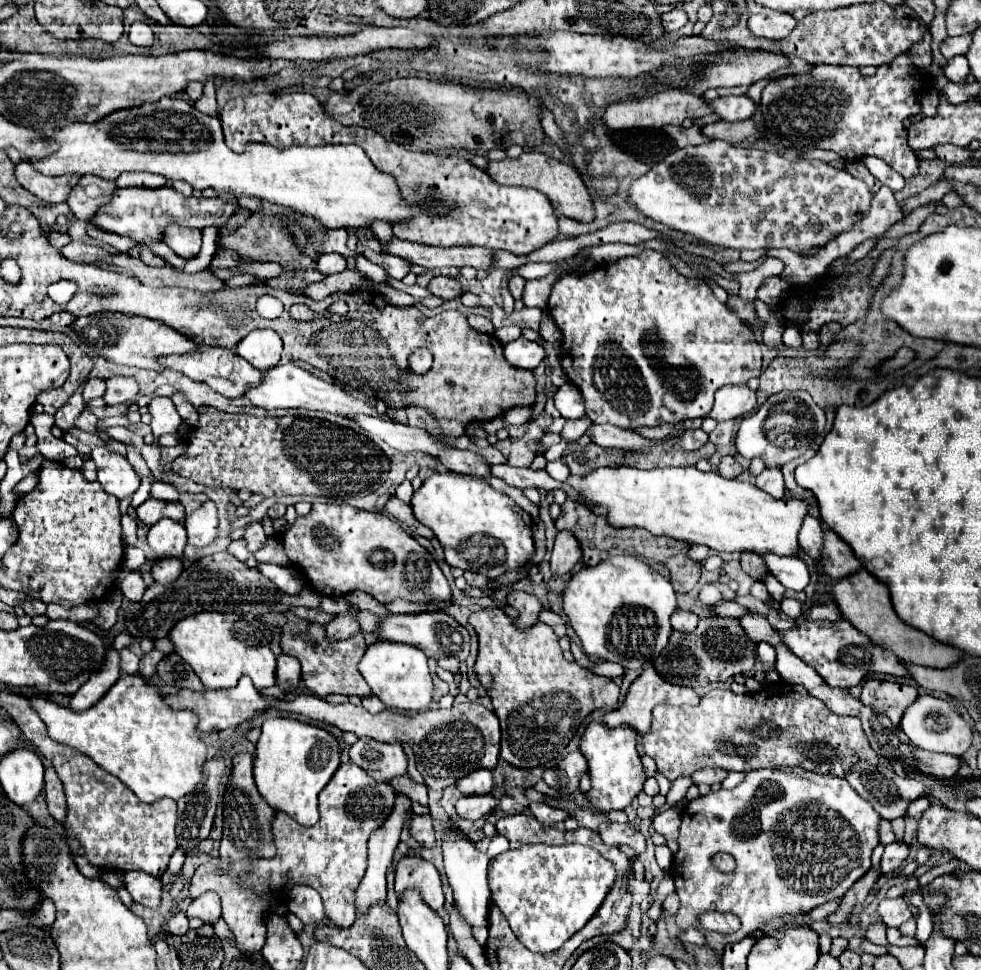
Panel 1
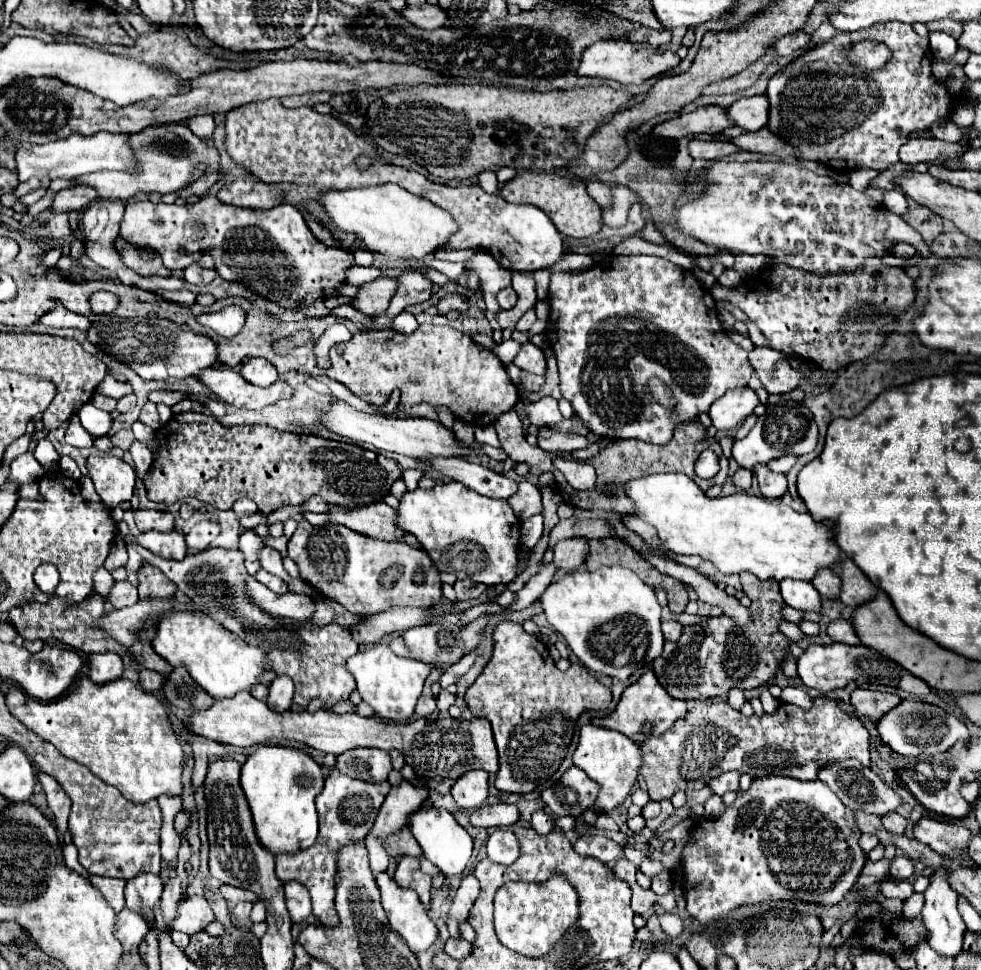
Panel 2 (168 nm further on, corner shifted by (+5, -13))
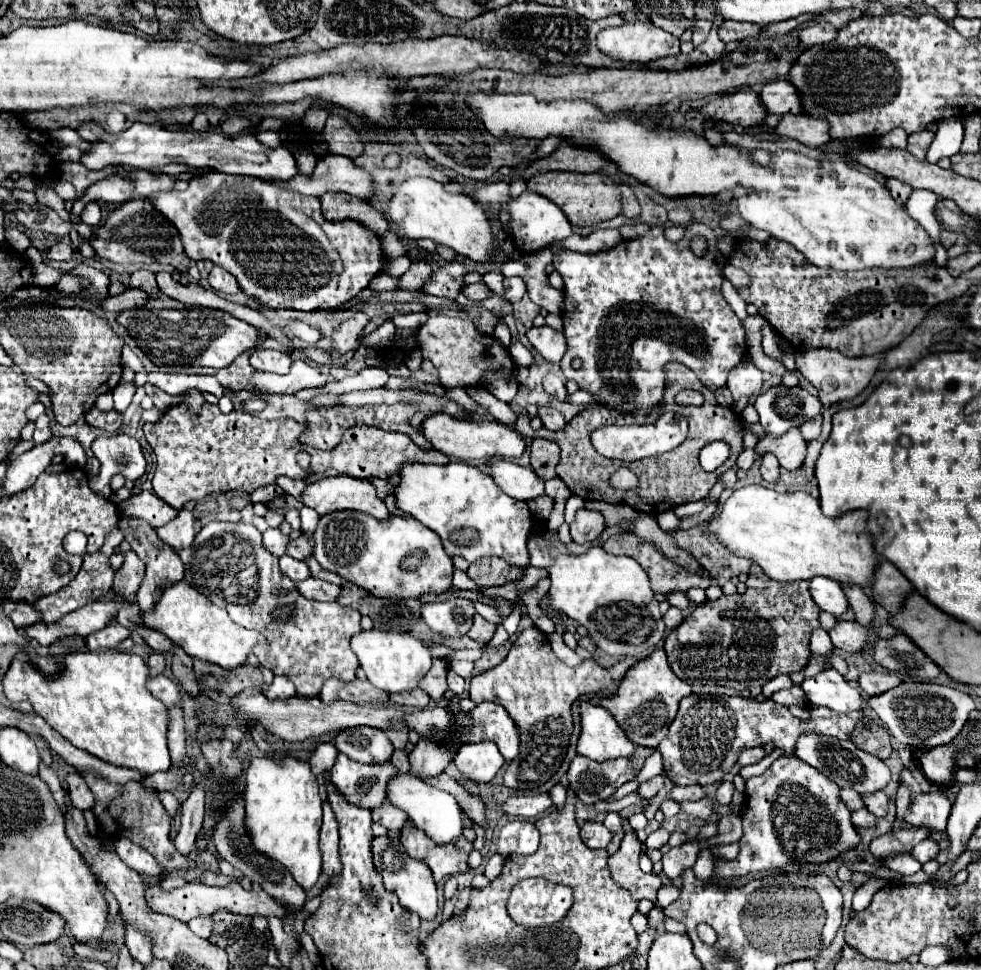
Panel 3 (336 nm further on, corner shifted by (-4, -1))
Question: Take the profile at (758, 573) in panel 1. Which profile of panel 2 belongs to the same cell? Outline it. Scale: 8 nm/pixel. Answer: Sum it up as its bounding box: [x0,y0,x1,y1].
[652,572,790,699]

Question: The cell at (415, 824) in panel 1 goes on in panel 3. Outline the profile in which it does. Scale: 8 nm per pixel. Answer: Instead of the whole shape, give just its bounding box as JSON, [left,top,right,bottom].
[371,801,407,833]

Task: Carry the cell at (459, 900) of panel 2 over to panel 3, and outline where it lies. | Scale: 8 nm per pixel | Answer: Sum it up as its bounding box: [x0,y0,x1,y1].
[485,853,505,881]

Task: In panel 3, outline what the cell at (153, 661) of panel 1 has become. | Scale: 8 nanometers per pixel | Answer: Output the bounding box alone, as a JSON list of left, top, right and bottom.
[147,651,165,677]

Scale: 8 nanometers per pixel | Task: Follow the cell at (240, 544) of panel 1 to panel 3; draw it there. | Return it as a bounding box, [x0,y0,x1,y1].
[263,529,289,557]

